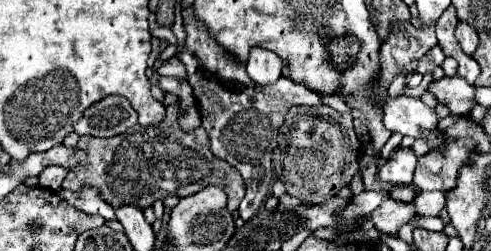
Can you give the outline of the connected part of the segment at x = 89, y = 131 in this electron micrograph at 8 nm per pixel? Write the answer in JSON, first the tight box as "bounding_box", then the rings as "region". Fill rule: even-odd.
{"bounding_box":[73,94,137,138],"region":[[[111,94],[89,106],[83,112],[83,116],[75,122],[73,132],[77,132],[79,136],[109,138],[115,134],[123,134],[135,124],[137,114],[131,108],[131,104],[123,96]]]}

